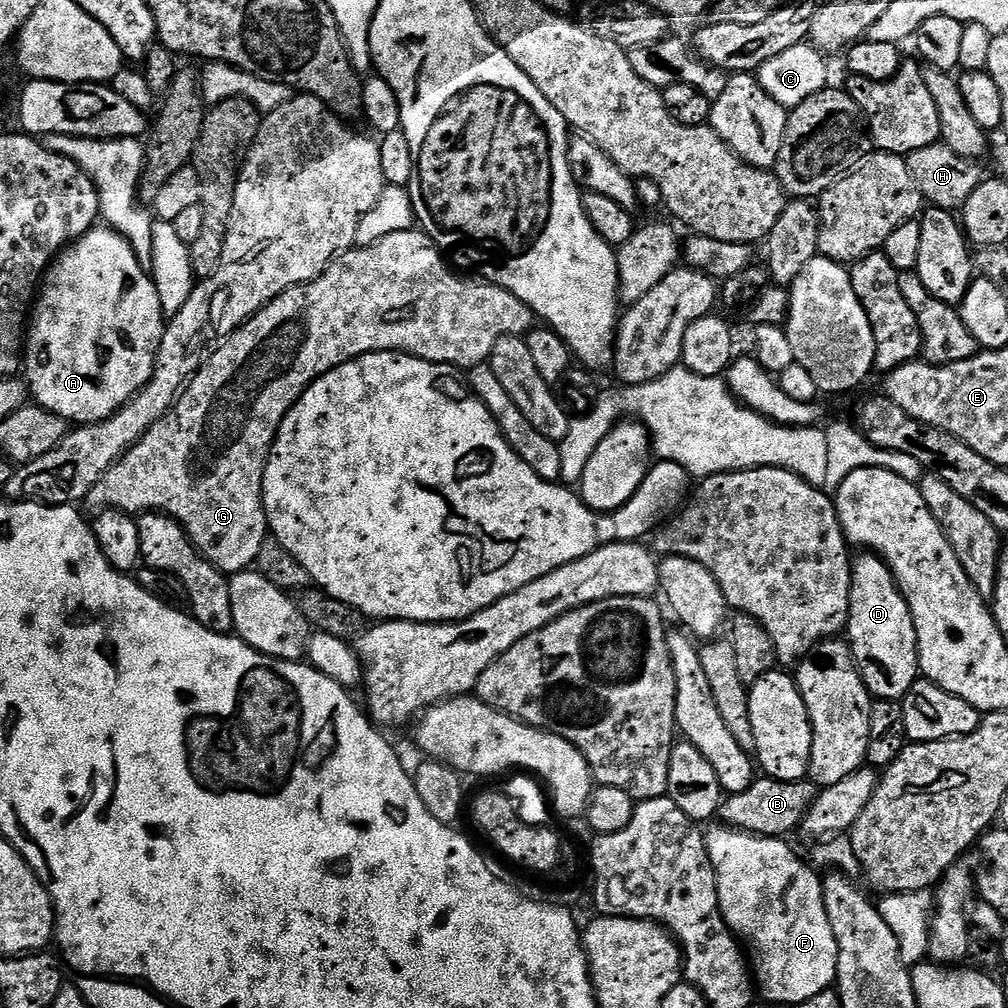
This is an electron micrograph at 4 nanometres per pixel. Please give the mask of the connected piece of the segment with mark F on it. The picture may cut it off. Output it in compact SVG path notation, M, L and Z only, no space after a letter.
M716 826L706 836L706 847L717 878L717 898L732 935L746 949L755 987L772 1004L798 1006L818 994L829 991L836 983L838 943L830 928L823 902L821 877L815 876L796 857L794 849L784 838L753 836L727 826Z

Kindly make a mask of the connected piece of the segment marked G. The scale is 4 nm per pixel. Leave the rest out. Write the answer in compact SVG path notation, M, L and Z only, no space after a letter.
M413 230L411 232L399 232L398 234L386 234L386 238L382 238L378 242L374 242L369 248L358 248L353 247L351 250L337 255L336 259L332 261L331 264L328 265L328 268L325 272L322 273L321 276L318 278L314 278L308 284L299 284L298 286L294 286L293 288L287 288L282 294L278 294L271 300L270 303L265 304L263 308L260 309L259 312L256 312L251 318L247 320L241 328L237 328L235 332L232 333L231 336L227 337L215 349L217 350L216 353L213 351L211 355L207 357L201 363L200 368L196 372L196 375L192 377L191 380L188 381L185 389L180 394L179 400L176 401L175 406L171 408L168 412L168 415L162 417L158 423L153 426L149 432L146 433L143 438L140 439L139 442L128 452L124 454L124 457L117 462L112 469L110 469L103 478L100 479L99 482L90 490L90 494L88 495L88 499L86 501L87 507L92 507L92 510L100 510L103 508L117 508L120 512L127 512L129 514L142 514L146 511L149 512L162 512L165 516L172 517L173 520L176 520L184 527L184 531L188 533L189 540L192 541L192 544L196 548L197 552L200 553L204 559L209 560L215 568L219 568L221 572L225 574L235 574L237 572L242 572L248 569L251 569L253 565L256 563L256 559L258 558L258 550L262 550L262 546L264 545L264 541L269 539L270 533L268 531L268 519L266 518L266 514L264 513L264 500L261 498L262 494L262 482L264 481L264 463L268 460L268 451L272 448L272 443L274 442L274 438L276 437L276 432L280 428L280 424L284 420L284 416L289 410L291 410L295 404L300 400L300 396L304 391L306 391L312 383L314 383L319 376L324 376L331 370L332 368L337 368L338 366L342 366L346 362L350 362L354 358L358 358L359 356L364 356L367 352L405 352L406 354L410 354L411 356L417 356L418 358L422 358L423 360L429 360L430 362L434 362L435 364L453 364L458 370L467 370L472 368L475 364L483 364L485 361L491 357L492 351L494 350L494 346L498 341L500 341L503 336L519 336L523 337L525 334L531 332L534 328L534 314L524 303L516 297L514 294L510 294L506 291L505 288L499 288L497 284L489 284L487 282L481 282L479 279L472 278L464 278L466 280L460 281L455 271L446 263L445 257L442 255L440 249L436 247L436 243L429 238L429 236L424 233L422 230Z

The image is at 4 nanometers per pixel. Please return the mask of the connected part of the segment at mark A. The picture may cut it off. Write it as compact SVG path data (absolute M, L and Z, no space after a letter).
M97 226L91 232L73 240L55 257L54 263L42 277L42 283L38 288L38 299L35 301L36 309L31 309L30 323L26 328L26 343L22 348L22 372L26 377L26 383L30 389L30 396L39 407L45 408L48 412L58 414L64 420L76 426L96 424L99 420L108 420L118 411L125 402L132 399L141 388L148 382L152 371L153 361L149 359L150 354L155 353L158 347L158 337L166 323L165 317L160 311L160 299L156 284L152 281L151 275L144 272L131 248L130 242L119 233L108 226Z

